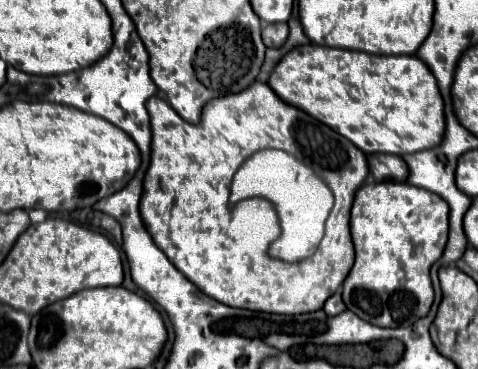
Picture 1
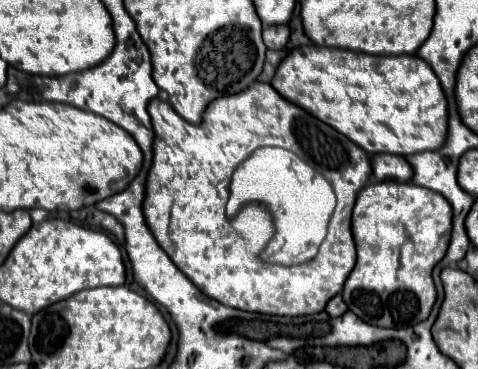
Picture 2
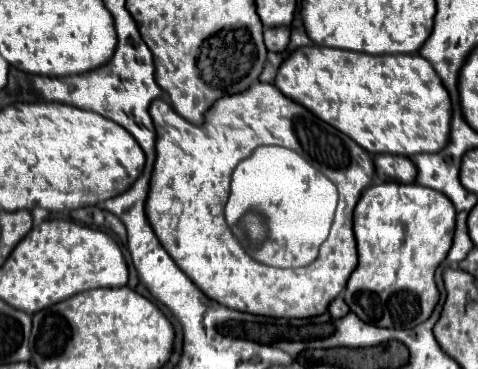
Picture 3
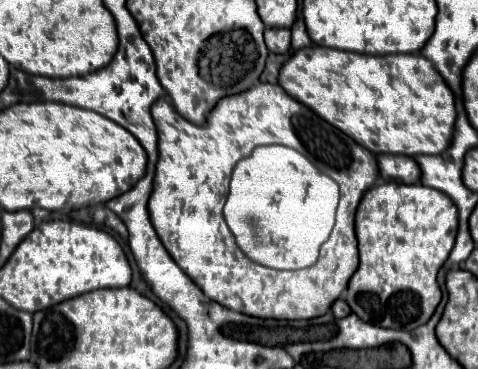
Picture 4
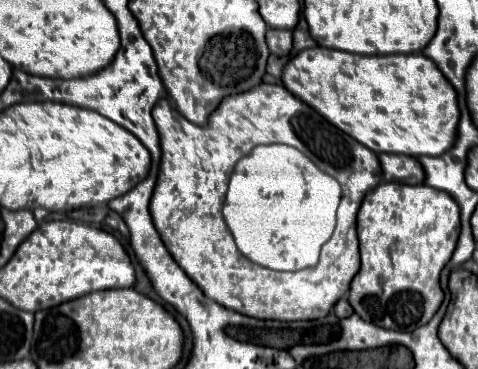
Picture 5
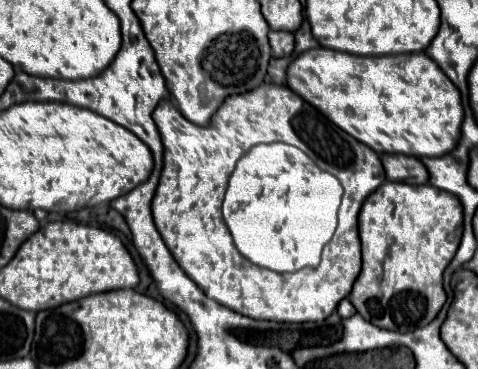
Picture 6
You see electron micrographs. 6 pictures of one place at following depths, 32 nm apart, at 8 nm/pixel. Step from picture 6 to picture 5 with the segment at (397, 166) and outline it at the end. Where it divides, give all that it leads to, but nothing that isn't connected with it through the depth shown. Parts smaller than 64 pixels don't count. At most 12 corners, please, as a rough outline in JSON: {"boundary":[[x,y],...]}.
{"boundary":[[380,154],[386,182],[422,184],[424,170],[412,156]]}

